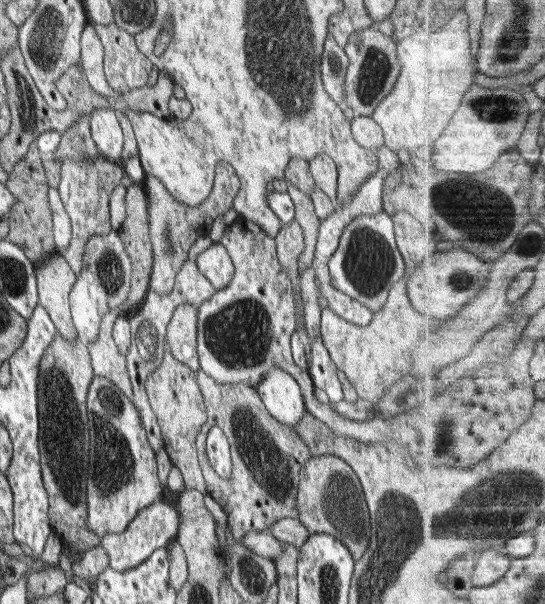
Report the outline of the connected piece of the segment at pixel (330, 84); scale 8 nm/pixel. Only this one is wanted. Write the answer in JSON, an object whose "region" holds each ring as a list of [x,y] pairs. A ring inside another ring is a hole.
{"region":[[[329,34],[322,53],[321,78],[328,95],[342,110],[346,109],[345,85],[350,62],[345,49]]]}

